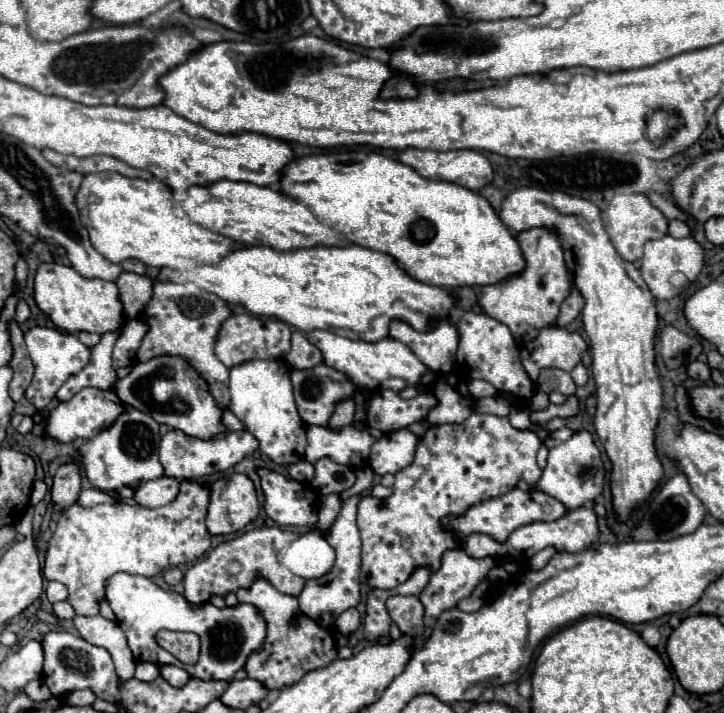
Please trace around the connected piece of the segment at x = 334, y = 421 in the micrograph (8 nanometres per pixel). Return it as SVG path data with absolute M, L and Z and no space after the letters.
M349 398L349 400L337 402L335 412L333 412L331 420L329 420L329 426L331 428L343 428L343 426L353 424L353 420L355 420L355 400Z

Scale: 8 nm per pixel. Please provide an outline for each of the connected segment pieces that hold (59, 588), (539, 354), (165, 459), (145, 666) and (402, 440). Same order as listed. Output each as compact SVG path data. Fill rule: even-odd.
M49 582L47 584L49 602L59 602L59 600L65 600L67 596L69 596L69 592L67 592L65 584L61 584L61 582Z
M559 326L541 330L541 334L521 348L521 364L527 376L537 382L541 370L559 368L571 372L587 350L585 340L577 332Z
M169 430L159 446L159 462L165 470L165 476L177 478L177 480L189 480L189 478L197 478L197 476L207 476L213 472L223 472L231 466L235 466L239 460L243 460L243 456L251 454L257 448L257 440L247 432L229 432L229 434L221 434L213 440L199 440L199 438L191 438L187 434L183 434L181 430Z
M139 662L137 664L137 670L135 670L135 678L141 680L141 682L151 682L159 676L159 672L155 674L155 664L149 664L149 662Z
M397 430L385 434L371 446L369 464L375 474L395 474L401 468L409 466L415 458L415 450L419 444L419 436L409 430Z

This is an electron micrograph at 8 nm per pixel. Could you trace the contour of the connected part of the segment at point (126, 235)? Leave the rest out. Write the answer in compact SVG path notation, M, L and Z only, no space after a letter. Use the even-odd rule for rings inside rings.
M117 172L87 174L77 194L81 222L89 230L89 238L99 254L109 262L137 258L145 266L157 268L197 268L197 264L217 264L225 252L239 248L237 242L209 232L189 218L175 212L171 190L159 180L125 178Z

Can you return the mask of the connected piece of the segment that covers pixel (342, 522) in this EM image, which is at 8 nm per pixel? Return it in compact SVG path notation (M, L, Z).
M353 496L349 500L343 502L343 508L339 512L339 516L335 518L333 526L327 530L325 538L327 542L335 548L337 552L337 560L335 566L331 568L331 572L327 572L321 578L309 580L303 588L303 592L299 594L299 608L305 616L313 618L315 622L319 622L325 628L331 628L335 624L335 618L345 612L347 608L357 606L359 602L359 590L361 590L361 582L359 582L359 564L361 564L361 540L359 540L359 530L355 526L355 516L357 516L357 504L359 504L359 496Z

